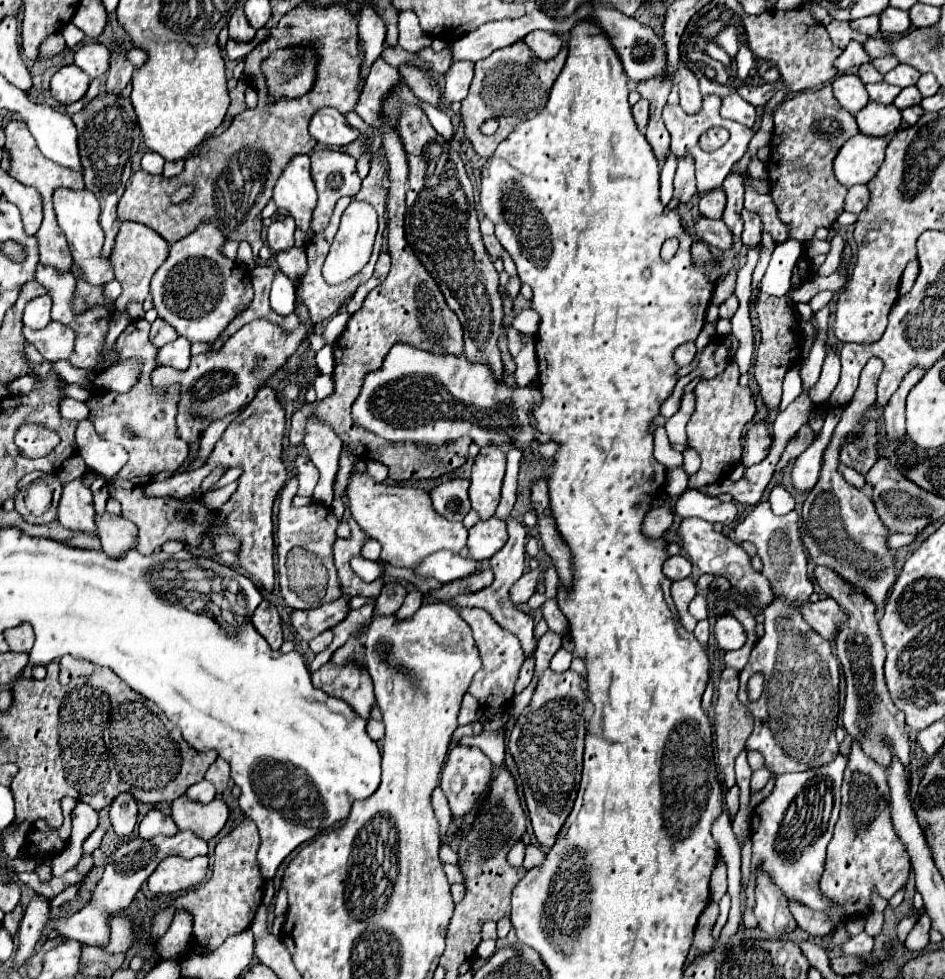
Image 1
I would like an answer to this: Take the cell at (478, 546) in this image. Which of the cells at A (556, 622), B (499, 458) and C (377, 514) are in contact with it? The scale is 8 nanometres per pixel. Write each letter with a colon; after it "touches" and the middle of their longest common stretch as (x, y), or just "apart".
A: apart
B: touches (487, 519)
C: touches (467, 537)

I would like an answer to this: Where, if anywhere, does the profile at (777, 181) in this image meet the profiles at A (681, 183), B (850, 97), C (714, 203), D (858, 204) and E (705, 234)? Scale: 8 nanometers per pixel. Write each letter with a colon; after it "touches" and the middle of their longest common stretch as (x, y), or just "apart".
A: apart
B: touches (840, 103)
C: apart
D: touches (844, 199)
E: apart

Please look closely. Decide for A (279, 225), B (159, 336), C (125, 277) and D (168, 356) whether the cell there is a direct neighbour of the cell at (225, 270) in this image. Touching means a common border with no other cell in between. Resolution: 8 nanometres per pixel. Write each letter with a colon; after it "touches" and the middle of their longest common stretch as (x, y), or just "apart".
A: apart
B: touches (170, 324)
C: touches (158, 268)
D: touches (186, 337)

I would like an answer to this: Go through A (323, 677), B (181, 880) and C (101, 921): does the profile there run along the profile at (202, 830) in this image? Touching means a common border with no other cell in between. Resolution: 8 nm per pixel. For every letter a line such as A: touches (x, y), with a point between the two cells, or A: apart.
A: apart
B: apart
C: touches (194, 833)

